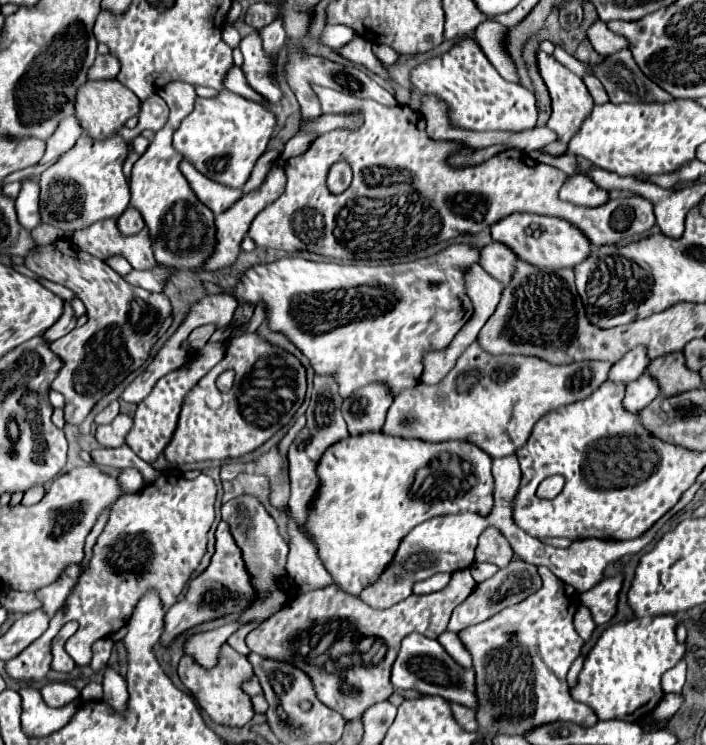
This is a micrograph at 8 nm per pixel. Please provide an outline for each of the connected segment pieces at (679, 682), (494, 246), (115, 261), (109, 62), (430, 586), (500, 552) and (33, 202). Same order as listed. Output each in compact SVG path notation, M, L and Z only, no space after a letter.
M684 658L661 678L662 690L667 693L681 693L686 680L686 662Z
M492 242L480 250L480 266L504 286L510 282L514 274L514 264L516 264L516 256L504 244Z
M114 256L114 258L110 258L106 264L108 264L114 272L118 272L120 276L124 276L124 274L128 274L128 272L132 270L132 266L130 266L122 256Z
M112 54L106 56L96 56L94 66L88 70L88 80L112 80L120 70L118 60Z
M438 572L426 580L420 580L414 584L414 592L416 594L428 594L428 592L434 592L434 590L440 590L448 584L450 580L450 574L448 572Z
M488 528L480 536L478 548L476 548L476 562L490 562L490 564L496 564L498 568L506 568L512 556L514 552L508 540L496 528Z
M26 178L22 182L22 190L16 198L16 212L18 212L18 222L26 228L32 230L40 224L40 184L38 178Z

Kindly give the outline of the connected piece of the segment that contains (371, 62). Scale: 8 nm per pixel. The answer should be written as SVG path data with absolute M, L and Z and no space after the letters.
M358 36L358 38L354 38L350 44L342 46L342 48L340 48L340 54L342 54L344 58L348 58L348 60L356 62L356 64L362 64L362 66L370 68L372 72L380 74L382 78L388 78L388 76L386 76L386 72L384 72L384 68L378 64L378 58L376 58L376 56L374 56L374 52L370 50L370 42L362 40L360 36Z

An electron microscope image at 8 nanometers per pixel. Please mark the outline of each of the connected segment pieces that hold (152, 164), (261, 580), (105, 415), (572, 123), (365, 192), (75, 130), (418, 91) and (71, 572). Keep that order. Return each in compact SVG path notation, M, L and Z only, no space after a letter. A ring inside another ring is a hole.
M166 84L160 92L160 98L166 100L170 108L170 118L164 124L162 130L154 134L154 140L150 142L148 150L136 160L132 166L130 176L130 192L132 192L132 206L142 214L146 228L150 230L152 240L152 252L156 262L168 266L168 268L202 268L206 260L214 254L216 246L216 226L214 226L214 214L210 208L206 208L192 192L190 184L186 184L186 178L182 176L178 164L182 160L182 154L178 154L172 148L172 134L180 126L182 118L186 118L196 100L194 86L190 84Z
M252 494L236 496L234 500L228 500L222 504L222 520L230 524L232 536L236 544L242 548L242 556L246 560L246 568L254 580L254 586L260 590L260 600L254 604L250 612L244 612L242 620L256 620L260 624L268 616L272 616L282 602L288 598L288 582L286 582L286 542L278 534L274 518L266 512L266 508L260 504L260 500Z
M114 400L114 402L110 402L102 412L96 414L94 422L96 422L96 424L110 424L110 422L116 418L116 414L118 414L118 402Z
M538 52L538 68L540 68L540 74L542 74L546 86L548 86L550 98L552 98L552 116L548 120L548 128L558 134L560 142L568 144L570 138L580 130L580 126L584 124L584 120L590 116L590 112L594 108L594 100L588 94L584 82L576 74L568 72L568 68L564 68L562 64L558 64L554 60L554 56Z
M312 86L318 102L320 102L320 108L324 114L350 114L350 112L362 112L362 126L356 128L356 130L348 130L348 128L338 128L338 130L332 130L324 136L318 136L318 140L314 140L310 144L310 150L304 152L302 156L294 156L292 160L286 162L286 178L288 178L288 184L286 184L286 190L280 198L276 198L270 206L266 206L254 220L252 220L252 226L248 230L248 236L256 242L256 246L262 246L262 248L276 248L276 250L286 250L286 252L298 252L298 250L308 250L308 252L316 252L320 256L328 256L328 258L338 258L338 260L384 260L384 258L396 258L396 256L406 256L410 252L418 252L422 248L428 248L432 244L438 244L438 242L444 242L444 240L452 240L456 238L456 230L460 234L478 234L482 232L484 228L490 228L492 224L496 224L498 220L514 214L514 212L532 212L532 214L548 214L548 216L558 216L558 218L564 218L568 220L570 224L574 224L588 240L590 244L594 246L604 246L604 244L618 244L620 240L626 240L626 238L632 238L632 236L638 236L638 234L644 234L648 232L652 226L654 226L654 212L652 212L652 204L640 196L632 196L632 198L616 198L616 200L610 200L606 206L598 206L598 208L578 208L578 206L572 206L572 204L566 204L562 200L558 200L558 188L566 182L566 174L554 166L546 166L546 164L538 164L536 160L532 160L528 154L520 152L520 150L504 150L496 156L492 156L490 160L486 160L486 164L478 164L474 168L464 168L464 170L454 170L450 166L446 166L444 158L446 158L446 152L450 152L448 148L448 142L436 142L436 140L430 140L426 136L426 128L424 128L424 118L420 114L414 114L408 106L394 106L394 108L386 108L374 100L360 100L360 98L354 98L354 96L348 96L344 92L336 92L336 90L330 90L330 88L322 88L322 86ZM338 160L346 160L352 170L354 170L354 180L352 184L348 186L348 190L344 190L342 194L330 194L328 186L326 186L326 174L328 174L328 168L330 164L338 162ZM578 212L584 214L584 218L578 216Z
M74 116L64 118L64 120L58 124L56 132L46 140L46 154L44 154L44 158L42 158L42 164L44 164L44 162L50 162L52 158L56 158L56 156L62 154L62 152L68 152L68 150L76 144L76 140L78 140L80 134L82 134L82 128L80 128L80 124L74 120Z
M462 38L448 52L434 56L410 70L410 102L414 112L422 112L422 98L436 96L448 106L448 118L454 128L468 132L484 130L524 130L536 124L536 100L530 90L514 86L500 78L474 38Z
M72 564L70 568L66 568L66 572L62 572L58 580L54 580L54 584L48 584L46 588L40 588L34 594L36 598L68 598L74 584L78 582L78 576L80 576L80 566Z

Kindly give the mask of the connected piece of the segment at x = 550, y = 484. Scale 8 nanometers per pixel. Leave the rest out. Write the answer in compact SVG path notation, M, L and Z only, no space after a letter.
M550 476L538 486L538 496L540 498L554 498L562 488L564 488L564 478L562 476Z

